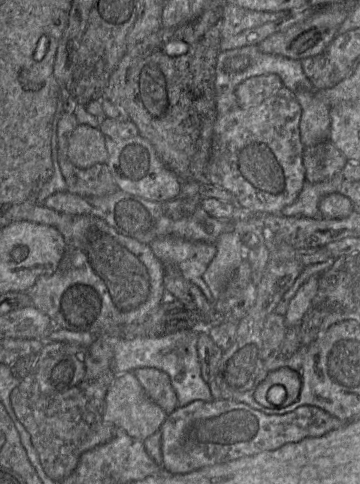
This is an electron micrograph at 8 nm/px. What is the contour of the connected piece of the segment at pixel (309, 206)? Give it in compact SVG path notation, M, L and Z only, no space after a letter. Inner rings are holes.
M342 172L320 183L305 181L296 200L281 210L285 217L315 218L319 216L319 202L328 194L338 192L344 180Z

